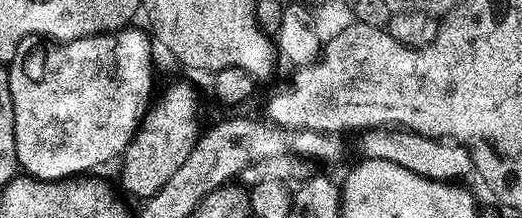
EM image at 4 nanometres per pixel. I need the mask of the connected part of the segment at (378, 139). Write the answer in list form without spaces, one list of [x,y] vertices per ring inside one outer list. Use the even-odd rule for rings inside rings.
[[[389,127],[368,128],[361,133],[362,150],[371,161],[387,160],[412,174],[420,174],[429,180],[462,182],[469,172],[475,171],[474,158],[465,144],[443,140],[437,136],[421,136],[409,130],[391,130]]]

